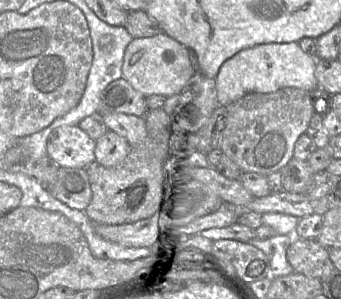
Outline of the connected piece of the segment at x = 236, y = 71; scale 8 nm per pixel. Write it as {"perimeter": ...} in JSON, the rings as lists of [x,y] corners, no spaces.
{"perimeter":[[[272,42],[243,49],[222,64],[215,79],[219,105],[226,107],[249,93],[271,93],[282,88],[312,91],[318,87],[316,62],[298,42]]]}

